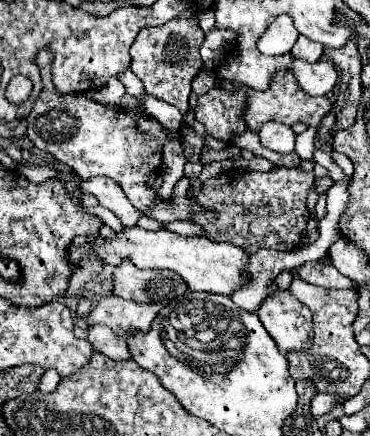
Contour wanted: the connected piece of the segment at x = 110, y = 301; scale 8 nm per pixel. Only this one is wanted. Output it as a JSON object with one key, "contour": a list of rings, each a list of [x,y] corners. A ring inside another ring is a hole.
{"contour":[[[107,296],[101,298],[99,304],[89,312],[87,322],[89,326],[105,324],[117,336],[125,336],[131,328],[147,332],[159,310],[161,304],[137,304],[137,302],[121,300],[117,296]]]}

